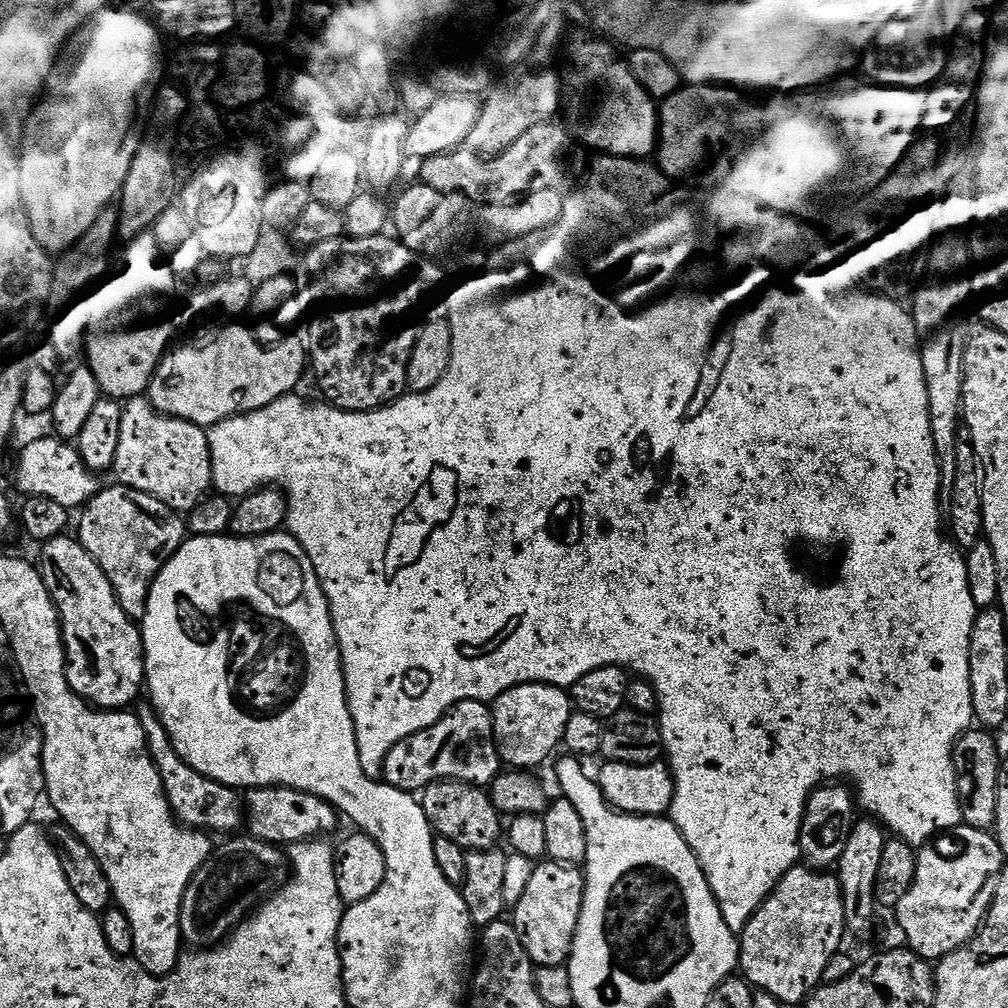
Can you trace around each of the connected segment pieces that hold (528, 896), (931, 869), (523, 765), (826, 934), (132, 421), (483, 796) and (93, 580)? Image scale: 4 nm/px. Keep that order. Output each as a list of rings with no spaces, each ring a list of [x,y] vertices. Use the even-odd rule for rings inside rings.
[[[540,862],[536,864],[534,875],[531,876],[522,898],[511,909],[510,923],[516,928],[518,938],[526,950],[529,961],[536,966],[567,965],[568,957],[572,955],[574,934],[578,930],[578,918],[582,914],[584,901],[584,873],[579,867],[566,864]]]
[[[961,826],[955,829],[954,836],[958,843],[965,844],[964,852],[957,856],[943,856],[932,846],[919,849],[914,886],[910,886],[910,894],[894,909],[894,916],[908,939],[907,947],[929,962],[949,956],[980,931],[996,896],[1000,876],[1006,870],[1006,858],[991,831]]]
[[[519,684],[491,701],[492,729],[501,761],[512,770],[536,770],[564,743],[566,722],[573,714],[569,693],[552,684]]]
[[[797,866],[790,869],[776,883],[774,891],[764,899],[762,906],[752,915],[744,931],[739,933],[738,968],[743,979],[747,980],[753,989],[774,994],[774,998],[778,998],[782,1006],[803,1005],[820,987],[824,979],[826,962],[830,962],[830,958],[834,958],[837,952],[841,951],[843,944],[840,943],[843,942],[844,936],[846,937],[844,903],[839,875],[807,866]]]
[[[144,396],[131,398],[123,409],[121,437],[112,467],[112,474],[117,478],[115,481],[121,487],[158,498],[177,515],[191,513],[205,501],[213,487],[212,451],[209,448],[208,432],[194,423],[161,415]]]
[[[441,780],[423,789],[422,803],[426,818],[432,823],[433,833],[450,838],[450,842],[458,842],[465,852],[495,848],[501,843],[502,813],[492,805],[491,795],[483,787]]]
[[[65,534],[47,541],[40,552],[38,567],[42,582],[46,582],[46,590],[50,590],[50,598],[60,615],[60,633],[64,636],[66,663],[64,675],[74,694],[100,710],[124,710],[135,705],[141,699],[146,688],[144,674],[144,638],[137,621],[131,620],[122,610],[106,574],[90,558],[88,551],[80,545],[79,539]]]

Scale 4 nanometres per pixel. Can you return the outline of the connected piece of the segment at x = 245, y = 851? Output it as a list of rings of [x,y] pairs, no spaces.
[[[243,835],[225,839],[228,841],[213,851],[182,898],[180,934],[183,943],[193,949],[207,950],[223,944],[269,896],[288,883],[290,864],[285,853],[275,844]]]

